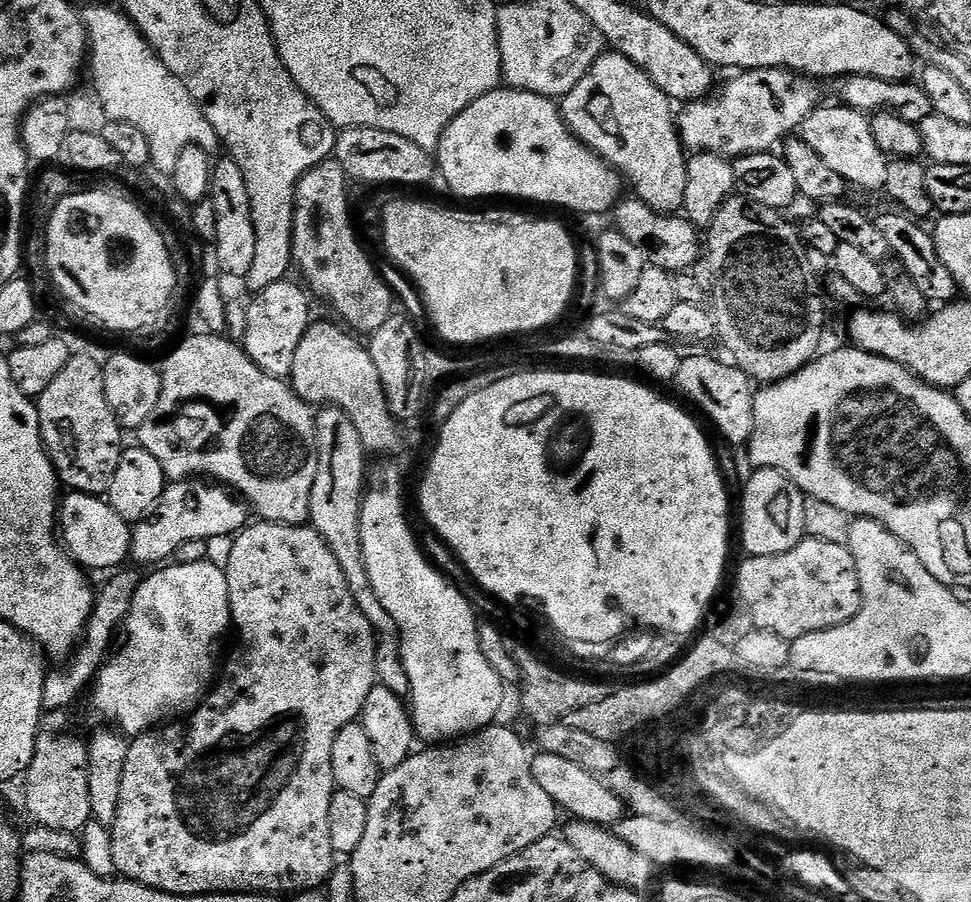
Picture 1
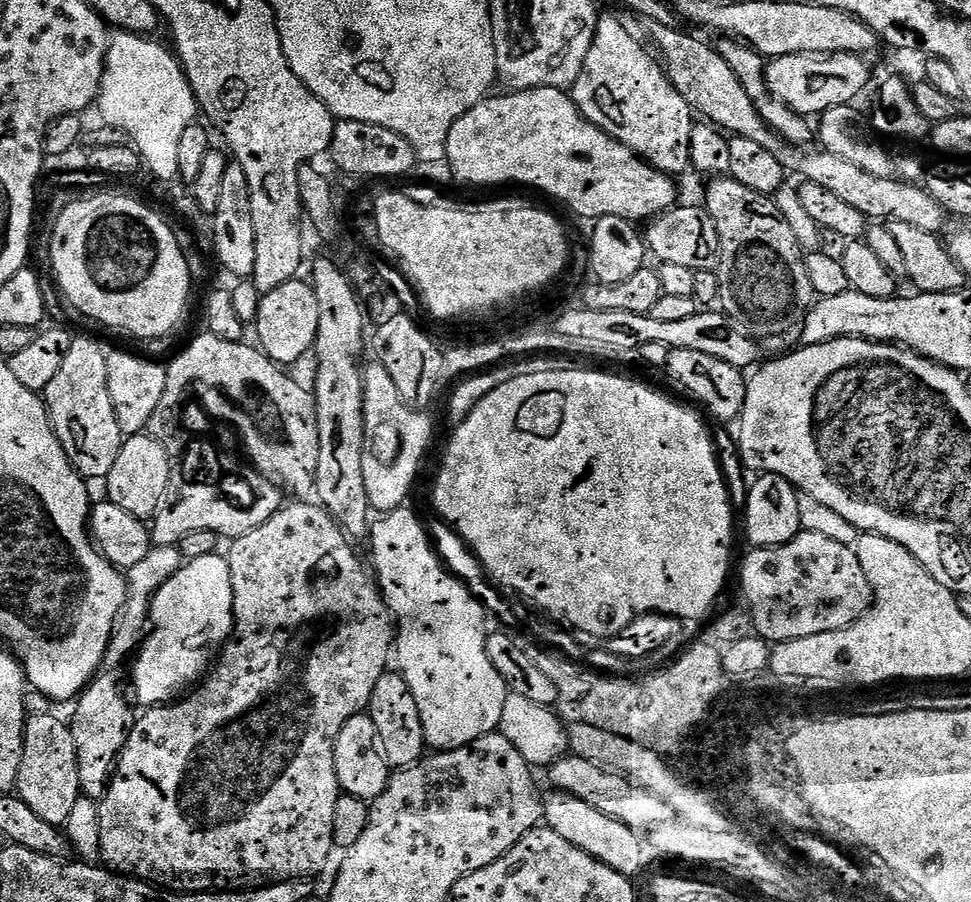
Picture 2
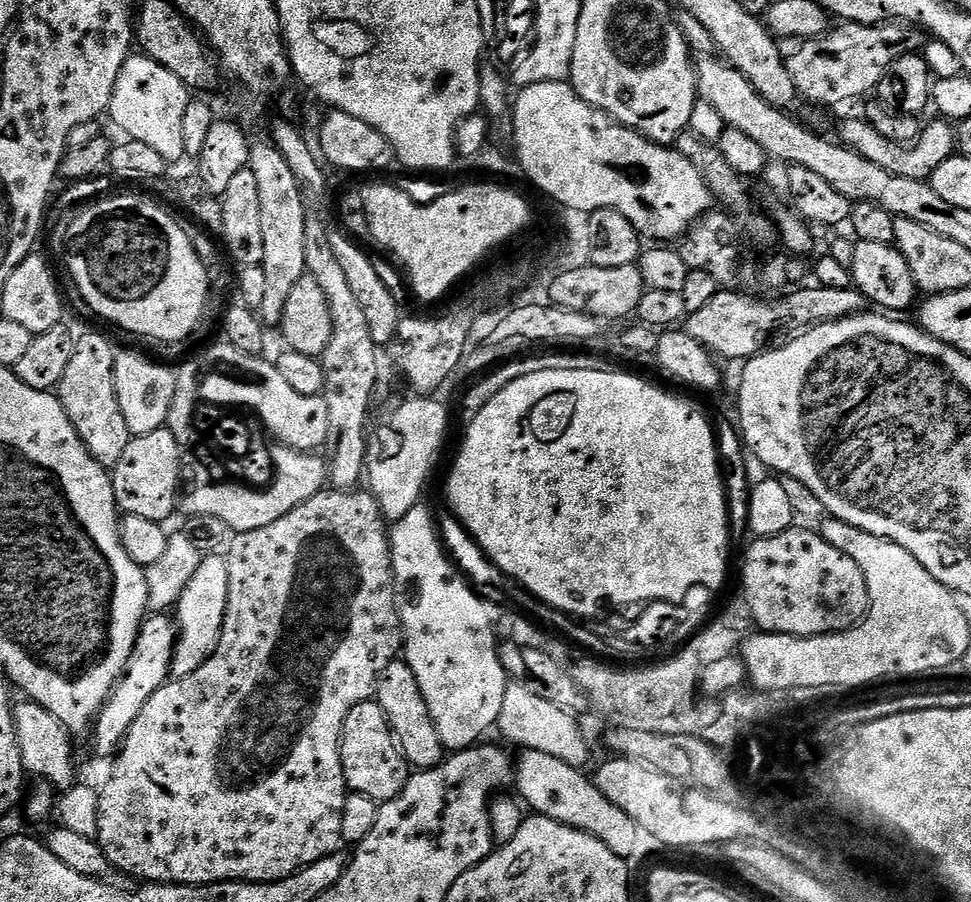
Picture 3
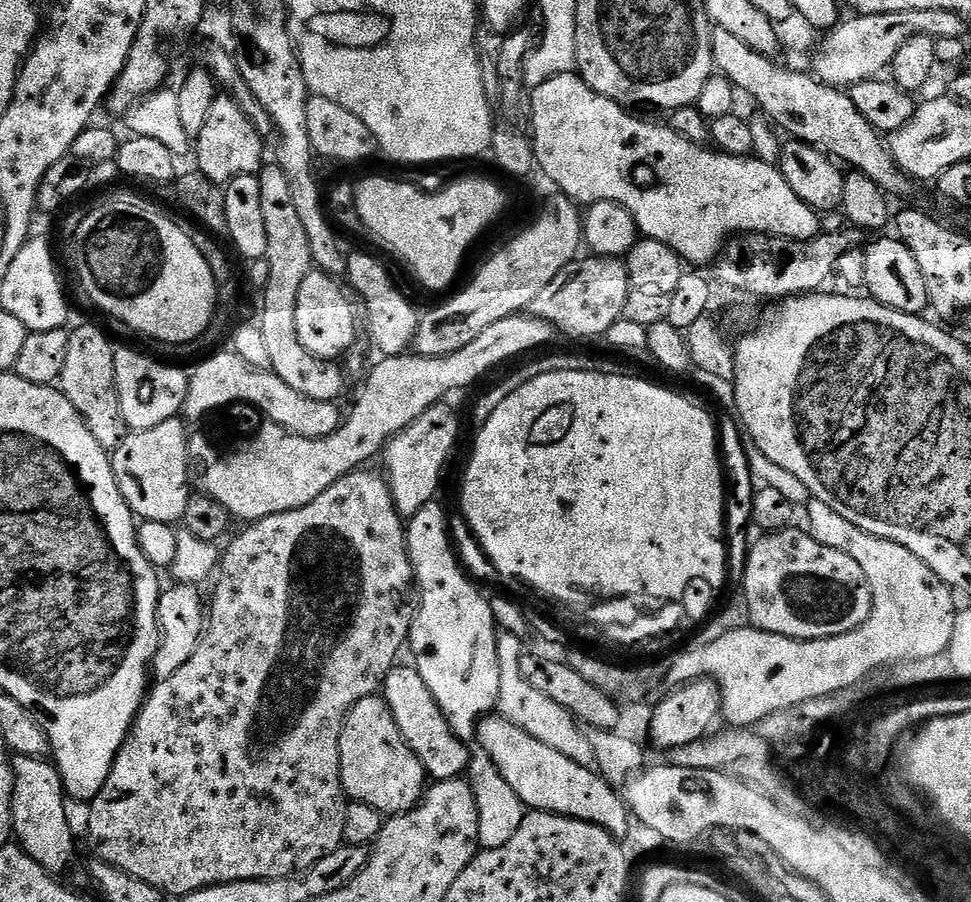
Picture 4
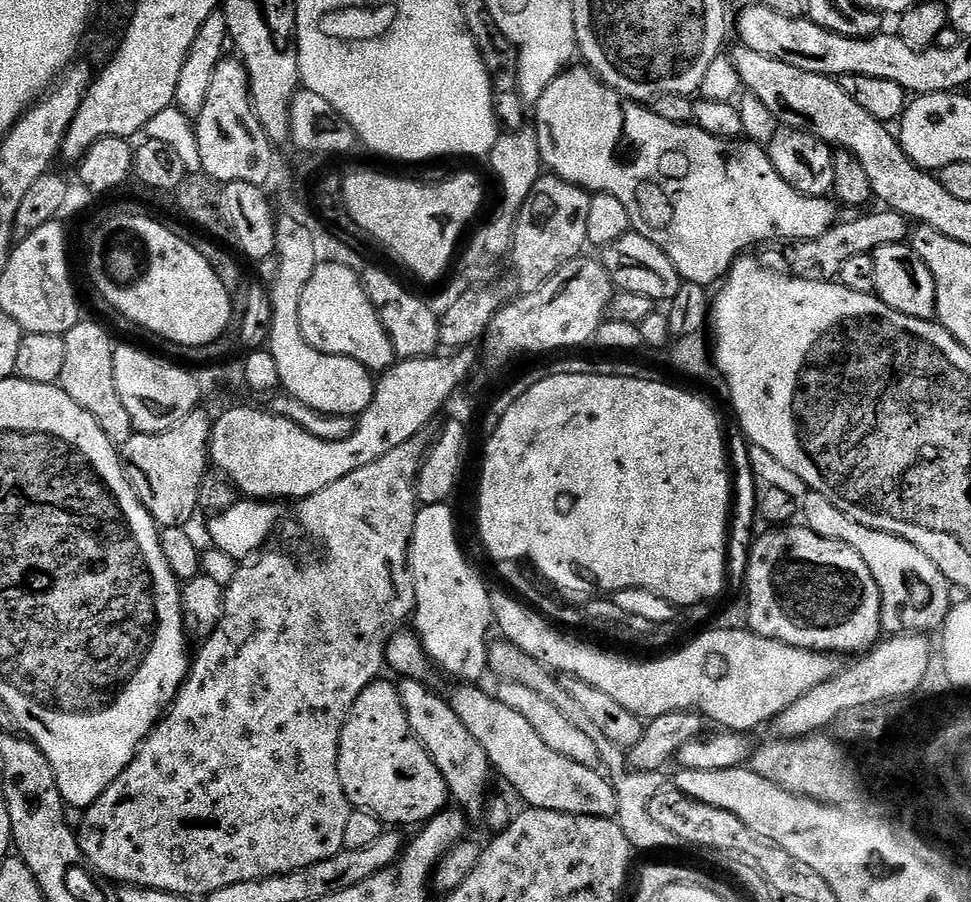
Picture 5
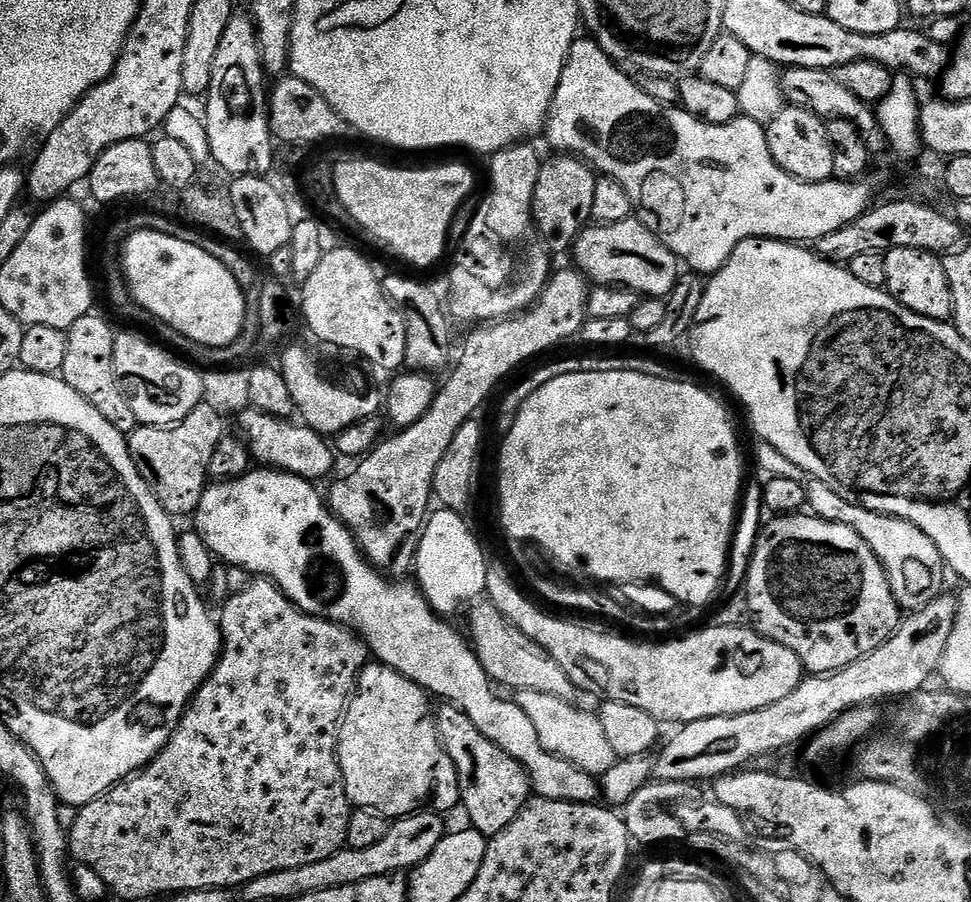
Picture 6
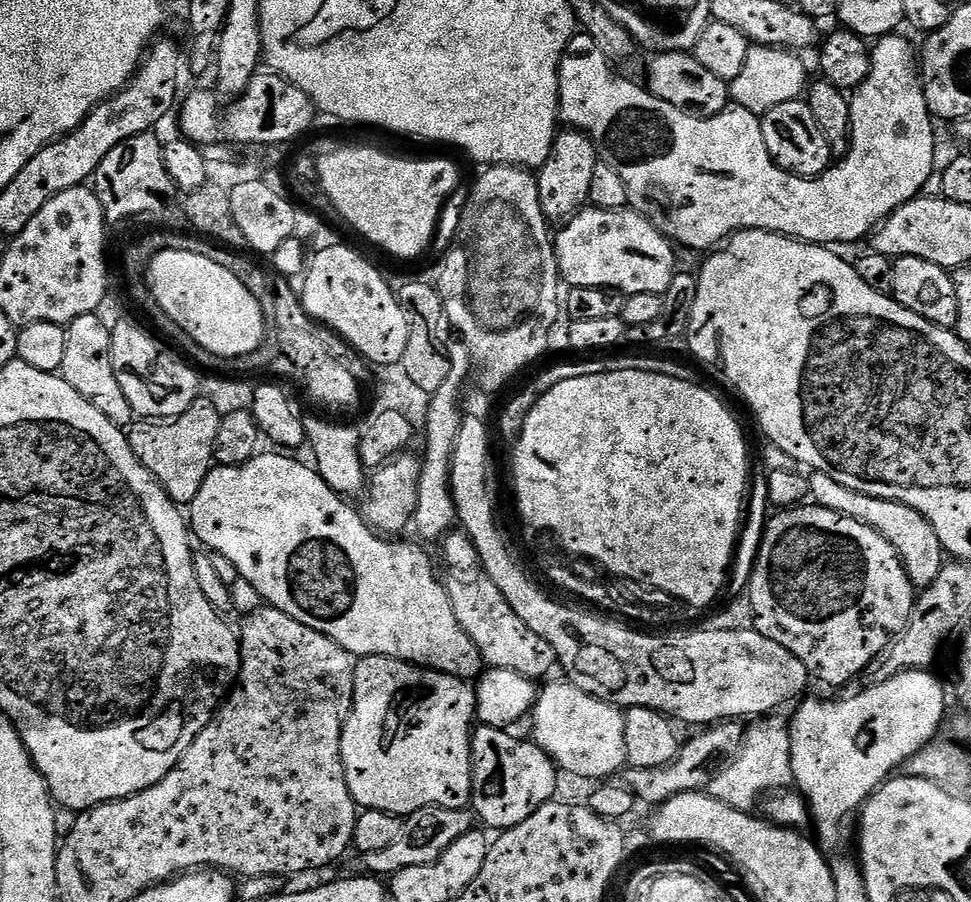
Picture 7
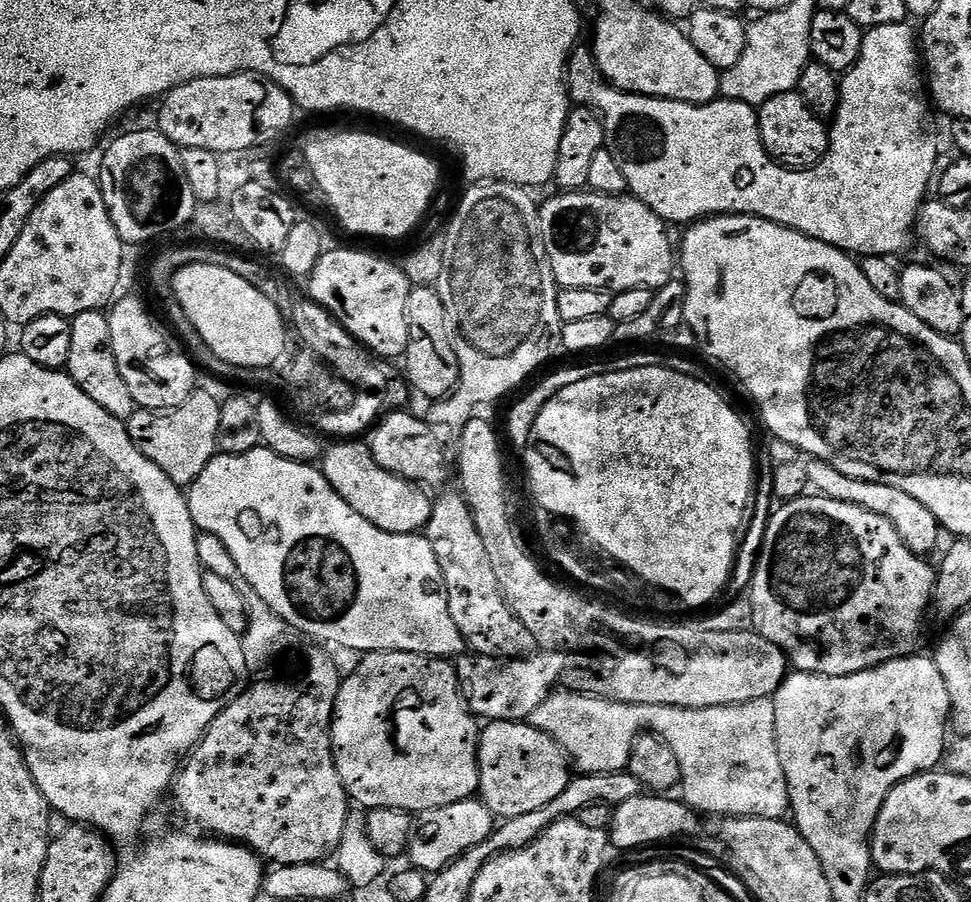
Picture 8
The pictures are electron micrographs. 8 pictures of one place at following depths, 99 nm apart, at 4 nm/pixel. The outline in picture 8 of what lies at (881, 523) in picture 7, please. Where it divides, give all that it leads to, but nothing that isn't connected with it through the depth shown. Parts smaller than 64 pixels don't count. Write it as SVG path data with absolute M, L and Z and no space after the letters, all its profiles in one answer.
M820 464L808 468L809 485L818 490L819 495L830 496L835 500L848 500L852 504L861 504L863 508L874 514L882 514L896 527L898 534L902 534L902 542L906 542L912 552L929 554L928 552L935 550L936 543L939 542L940 535L942 535L942 529L940 523L934 518L934 514L930 514L930 510L918 498L912 497L906 490L900 490L889 484L869 484L867 482L824 484L824 471L826 471L825 467Z

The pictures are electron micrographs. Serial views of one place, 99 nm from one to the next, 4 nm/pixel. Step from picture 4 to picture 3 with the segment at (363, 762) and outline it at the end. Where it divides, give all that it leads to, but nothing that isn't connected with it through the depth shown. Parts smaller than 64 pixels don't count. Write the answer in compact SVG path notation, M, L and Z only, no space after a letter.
M375 699L350 710L344 723L344 737L340 740L340 757L349 789L377 802L395 798L410 777L410 765L400 751L392 725Z

